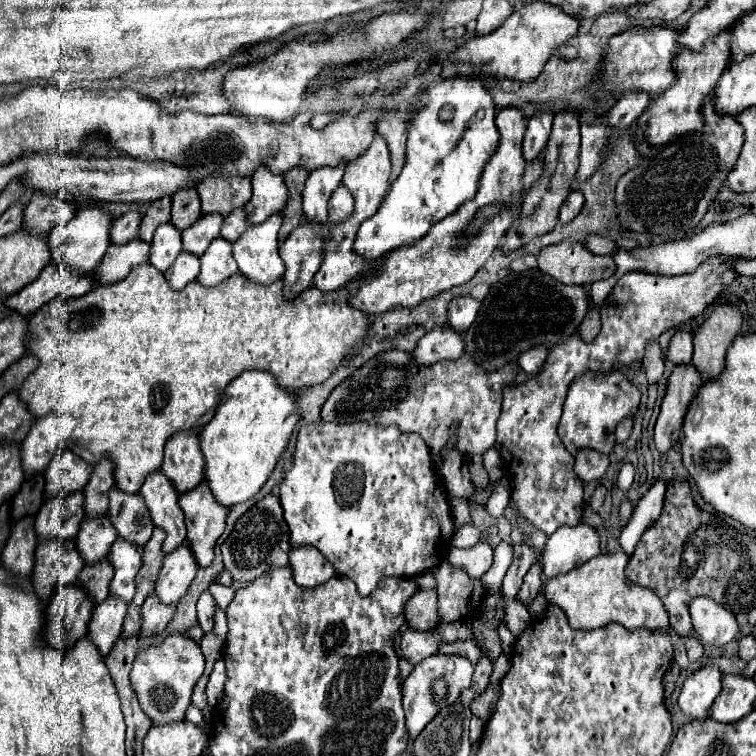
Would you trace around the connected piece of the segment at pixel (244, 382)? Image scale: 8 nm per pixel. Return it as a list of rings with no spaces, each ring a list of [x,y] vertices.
[[[248,370],[224,388],[214,418],[200,430],[200,448],[206,462],[204,482],[220,506],[232,508],[258,494],[288,446],[298,420],[296,396],[278,386],[276,378],[264,370]]]

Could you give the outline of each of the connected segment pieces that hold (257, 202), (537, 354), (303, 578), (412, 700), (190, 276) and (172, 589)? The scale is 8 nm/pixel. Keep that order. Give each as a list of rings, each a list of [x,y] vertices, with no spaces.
[[[260,166],[252,176],[252,198],[244,206],[248,222],[256,226],[268,220],[272,214],[278,214],[284,208],[286,198],[288,190],[284,178]]]
[[[536,346],[536,348],[526,350],[526,352],[518,358],[518,364],[520,364],[520,368],[522,368],[526,374],[534,376],[534,374],[538,374],[540,368],[544,366],[546,356],[548,356],[548,350],[546,350],[544,346]]]
[[[298,546],[290,550],[290,568],[294,582],[300,588],[314,588],[328,582],[334,576],[334,568],[312,546]]]
[[[434,654],[432,658],[422,660],[414,666],[412,674],[404,680],[402,686],[402,706],[406,712],[406,728],[412,738],[416,738],[424,726],[438,714],[442,706],[452,704],[462,690],[466,690],[472,684],[472,672],[474,666],[468,658],[462,656],[450,656],[450,654]]]
[[[182,252],[174,260],[174,264],[164,272],[164,278],[172,290],[182,290],[188,282],[192,282],[196,278],[198,272],[200,272],[200,258],[196,258],[194,254]]]
[[[188,544],[178,546],[172,554],[164,558],[164,564],[154,582],[154,594],[164,604],[176,604],[188,590],[198,566],[188,550]]]

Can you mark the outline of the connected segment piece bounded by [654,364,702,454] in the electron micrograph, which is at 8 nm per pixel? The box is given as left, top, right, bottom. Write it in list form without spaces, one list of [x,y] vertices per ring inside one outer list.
[[[680,364],[668,378],[668,390],[662,400],[660,416],[654,428],[656,448],[664,454],[680,438],[686,408],[702,384],[702,376],[694,364]]]

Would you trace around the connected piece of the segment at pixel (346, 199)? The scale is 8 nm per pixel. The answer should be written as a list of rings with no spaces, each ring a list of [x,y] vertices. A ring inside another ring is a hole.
[[[340,184],[332,192],[330,202],[328,202],[328,222],[332,222],[332,224],[342,222],[350,212],[352,212],[352,196],[348,194],[346,186]]]

